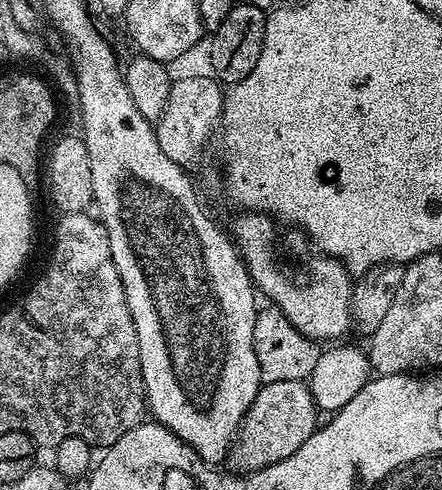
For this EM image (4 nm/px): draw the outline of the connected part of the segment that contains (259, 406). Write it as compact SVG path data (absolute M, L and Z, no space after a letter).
M280 380L275 383L264 383L249 410L245 413L245 418L242 419L241 426L237 429L237 435L228 448L228 464L230 462L233 465L230 467L236 473L250 474L253 470L262 470L265 466L279 464L279 460L287 460L287 456L291 456L291 452L299 452L299 448L303 448L305 441L313 435L313 431L316 430L315 412L317 410L312 392L304 381Z

